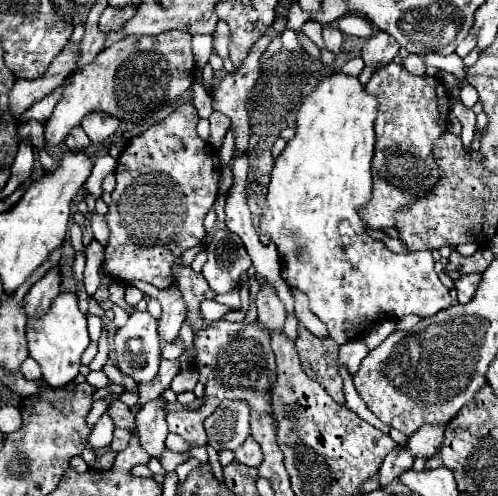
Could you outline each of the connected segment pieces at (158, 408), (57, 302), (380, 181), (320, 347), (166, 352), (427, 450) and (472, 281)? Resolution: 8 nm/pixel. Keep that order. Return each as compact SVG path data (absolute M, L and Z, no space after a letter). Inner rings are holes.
M162 398L144 404L136 414L138 440L150 458L160 458L164 450L164 440L168 436L168 424L164 418L166 414L162 412Z
M66 292L54 298L46 314L42 314L40 318L28 320L26 336L28 336L28 352L40 364L42 378L46 380L48 386L60 388L78 376L80 356L90 344L90 336L88 336L86 316L78 308L76 294Z
M386 64L380 68L366 90L378 96L376 146L372 158L372 198L358 210L364 224L374 230L394 228L394 212L412 204L422 192L428 192L438 180L438 166L434 164L432 144L446 130L448 118L448 90L434 76L408 74L400 64Z
M300 324L296 348L298 348L304 372L310 378L314 378L322 388L330 388L330 396L338 404L344 404L342 376L340 376L340 364L338 364L338 344L330 336L326 338L314 336L310 330L306 330Z
M174 342L161 344L161 357L166 358L166 360L176 360L182 356L182 352L184 350Z
M424 424L414 436L410 436L408 440L408 448L414 456L434 456L434 452L438 450L438 446L442 444L444 438L444 430L446 424Z
M466 274L466 276L460 276L460 278L454 282L456 292L458 292L458 302L462 302L462 304L470 302L470 298L474 296L478 284L480 284L480 274Z

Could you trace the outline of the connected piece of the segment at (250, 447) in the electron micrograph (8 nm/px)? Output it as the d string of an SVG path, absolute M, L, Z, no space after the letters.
M248 438L238 450L236 450L236 460L246 464L246 466L260 466L262 462L262 450L260 444L254 438Z

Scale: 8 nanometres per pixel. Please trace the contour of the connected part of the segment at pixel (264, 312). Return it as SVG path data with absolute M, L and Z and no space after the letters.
M266 282L262 284L260 292L256 294L256 306L258 306L258 322L266 324L266 328L270 332L284 326L284 318L286 318L284 304L276 296L274 288L268 286Z

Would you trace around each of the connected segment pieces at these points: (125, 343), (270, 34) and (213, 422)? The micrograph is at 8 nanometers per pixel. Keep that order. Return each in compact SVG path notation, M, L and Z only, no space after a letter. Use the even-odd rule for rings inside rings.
M134 312L114 336L114 360L126 376L150 382L160 366L156 318L148 312Z
M277 18L274 22L274 26L270 30L266 30L266 34L262 34L262 40L258 40L258 44L254 44L254 48L248 52L248 56L244 58L244 62L232 72L228 74L220 86L214 88L214 92L210 94L212 96L212 104L214 104L214 110L220 110L224 114L230 114L232 118L232 126L234 126L234 140L236 140L236 146L234 146L233 156L241 155L248 150L248 140L250 140L250 122L248 122L248 110L246 110L246 102L250 98L250 90L254 88L256 84L256 78L258 78L258 62L260 62L260 56L264 54L264 50L268 48L268 44L272 42L274 36L282 34L286 28L286 20L284 18Z
M225 399L204 422L208 444L220 450L236 450L250 436L250 406L246 400Z

